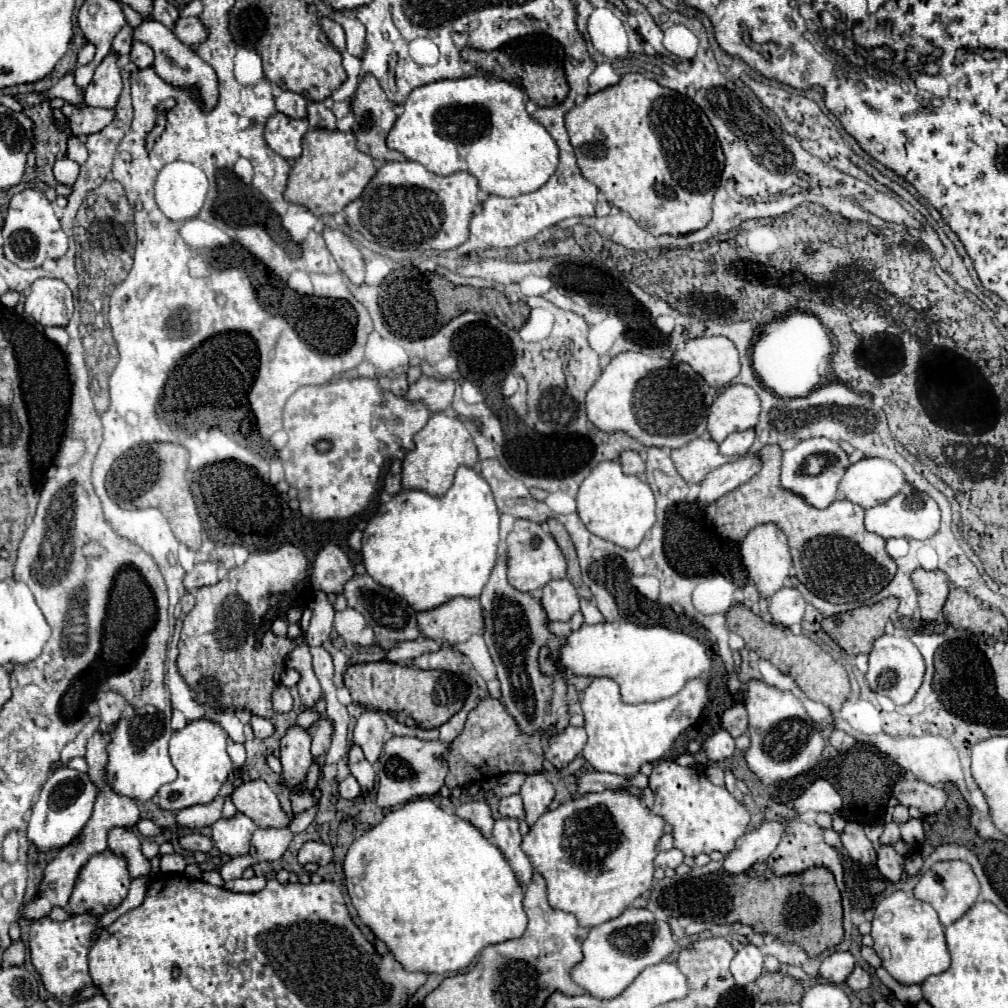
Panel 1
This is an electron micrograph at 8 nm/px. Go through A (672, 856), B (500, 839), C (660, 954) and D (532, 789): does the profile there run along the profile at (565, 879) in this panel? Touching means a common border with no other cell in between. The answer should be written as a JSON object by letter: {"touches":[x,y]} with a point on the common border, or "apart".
{"A":{"touches":[653,860]},"B":{"touches":[525,852]},"C":{"touches":[611,919]},"D":{"touches":[539,818]}}

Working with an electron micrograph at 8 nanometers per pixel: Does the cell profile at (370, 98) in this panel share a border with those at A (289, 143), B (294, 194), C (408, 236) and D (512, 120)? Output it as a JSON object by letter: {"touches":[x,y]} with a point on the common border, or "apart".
{"A":"apart","B":{"touches":[363,151]},"C":{"touches":[394,160]},"D":{"touches":[387,135]}}

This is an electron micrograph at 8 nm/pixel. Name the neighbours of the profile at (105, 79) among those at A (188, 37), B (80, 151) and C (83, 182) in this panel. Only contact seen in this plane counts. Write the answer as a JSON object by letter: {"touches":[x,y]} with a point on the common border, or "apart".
{"A":"apart","B":"apart","C":{"touches":[121,90]}}

